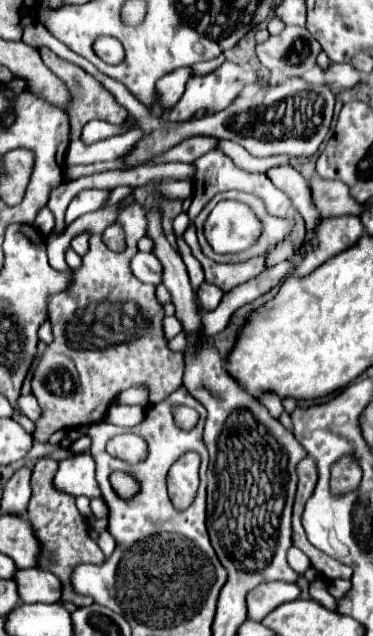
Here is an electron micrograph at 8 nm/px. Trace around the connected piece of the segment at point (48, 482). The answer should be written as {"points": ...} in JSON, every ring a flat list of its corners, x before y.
{"points":[[41,458,35,468,33,468,33,476,31,476,31,486,33,486,33,496,27,508,27,516,29,522,35,528,37,538,41,540,43,546,43,554,41,554,41,562,39,566,45,570,51,570,53,574,57,574,63,582,63,602,73,602,77,606,89,606,93,604,91,596,81,596,73,590,71,586,71,574,75,570,75,566,79,564,103,564,105,562,105,554,101,552,101,548,89,538,89,526,85,522,85,518,81,516,81,512,75,506,75,498,69,494,61,494,59,490,53,488,53,474,57,472,57,462,51,458]]}

